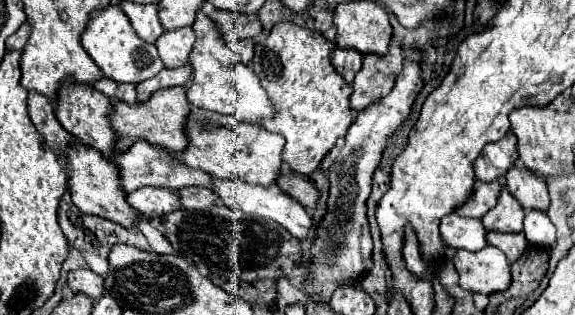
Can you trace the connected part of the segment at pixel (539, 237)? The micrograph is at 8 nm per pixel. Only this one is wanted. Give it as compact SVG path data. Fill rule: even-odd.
M527 212L525 214L525 236L529 240L531 246L543 246L551 252L551 248L555 246L555 226L551 224L549 216L543 212Z

